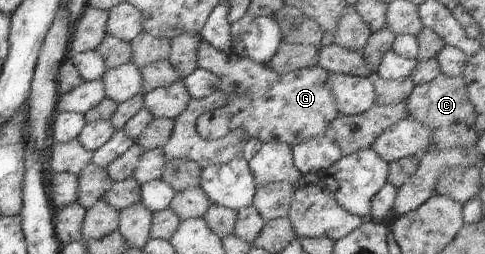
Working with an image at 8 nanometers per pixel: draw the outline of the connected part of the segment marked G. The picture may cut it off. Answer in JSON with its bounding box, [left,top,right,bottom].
[196,38,339,146]

